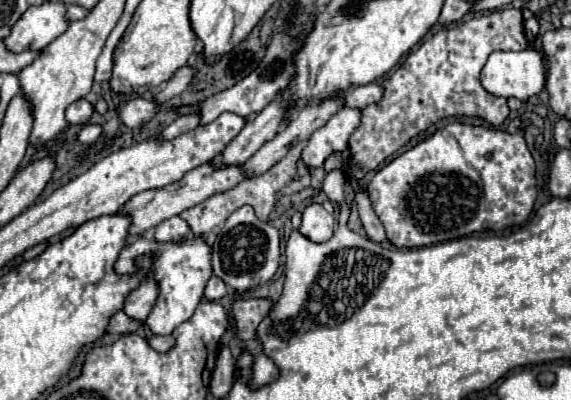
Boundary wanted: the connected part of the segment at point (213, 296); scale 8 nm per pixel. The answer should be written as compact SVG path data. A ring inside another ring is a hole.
M213 275L213 277L209 279L207 287L205 287L205 299L209 299L209 301L217 301L217 299L221 299L225 293L227 293L227 285L225 285L219 277Z

